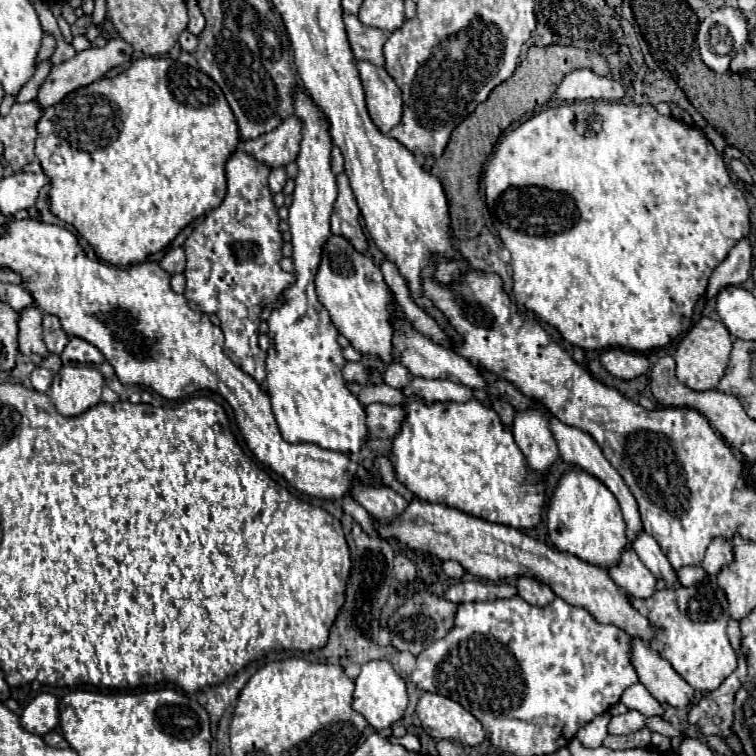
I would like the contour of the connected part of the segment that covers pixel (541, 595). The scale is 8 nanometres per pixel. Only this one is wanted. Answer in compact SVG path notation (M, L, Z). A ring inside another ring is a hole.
M519 577L517 591L519 591L519 597L523 597L527 603L537 607L545 607L555 599L555 593L545 583L531 577Z

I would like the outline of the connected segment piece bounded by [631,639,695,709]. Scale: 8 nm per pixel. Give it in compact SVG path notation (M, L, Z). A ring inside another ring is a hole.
M633 639L633 667L639 675L639 681L647 687L647 691L659 701L677 709L689 707L695 697L695 689L681 679L669 661L661 659L657 653L649 649L649 645L641 639Z

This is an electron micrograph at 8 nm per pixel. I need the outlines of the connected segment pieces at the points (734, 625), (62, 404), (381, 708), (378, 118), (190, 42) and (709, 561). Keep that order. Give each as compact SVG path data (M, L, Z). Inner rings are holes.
M729 619L729 623L727 623L727 635L729 635L729 641L733 643L735 651L739 653L739 643L741 643L741 631L739 631L739 621L735 621L735 619Z
M65 365L53 377L49 397L65 417L77 417L101 401L103 375L95 367Z
M369 661L361 667L359 677L355 679L355 693L353 693L353 709L361 713L369 725L373 725L377 731L389 729L395 721L403 717L403 711L407 707L407 691L405 681L395 673L389 661Z
M359 61L357 69L363 81L369 115L377 129L387 133L401 121L401 89L383 67L377 67L369 61Z
M187 29L179 35L179 43L181 43L181 49L187 53L193 53L197 49L197 37Z
M717 537L709 543L707 551L705 551L705 559L701 563L701 567L709 573L709 575L717 575L717 571L721 567L725 567L731 559L733 559L733 553L731 553L731 541L729 539L723 539L723 537Z

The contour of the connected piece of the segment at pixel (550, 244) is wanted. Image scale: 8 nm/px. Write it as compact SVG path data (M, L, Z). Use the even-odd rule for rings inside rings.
M577 101L555 109L545 109L517 129L504 134L507 135L501 136L487 161L482 182L485 183L487 207L495 219L495 229L503 245L511 251L515 301L533 311L541 321L553 325L571 345L591 351L613 345L633 351L649 351L655 347L665 347L677 335L687 331L693 319L695 303L705 295L713 269L727 257L739 239L749 235L749 205L731 181L723 157L707 139L703 139L701 131L673 117L659 115L653 105ZM637 231L669 231L669 235L637 235Z

